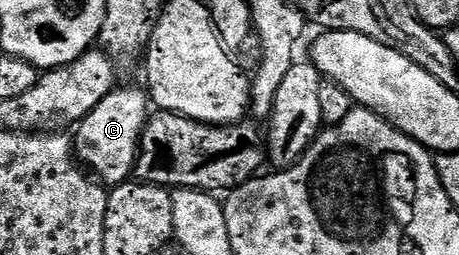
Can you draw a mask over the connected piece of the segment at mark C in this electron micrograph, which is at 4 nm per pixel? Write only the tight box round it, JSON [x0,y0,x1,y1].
[73,86,149,189]

